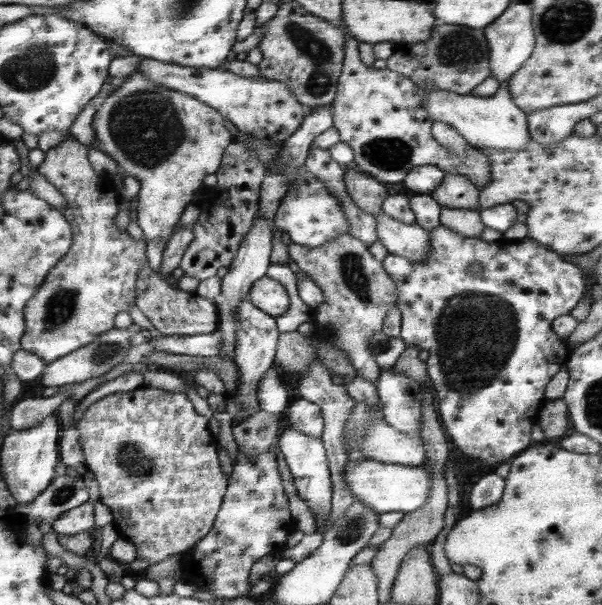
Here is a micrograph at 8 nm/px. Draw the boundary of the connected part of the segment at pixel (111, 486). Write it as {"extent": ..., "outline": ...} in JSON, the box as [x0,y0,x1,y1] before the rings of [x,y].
{"extent":[75,387,225,565],"outline":[[[139,387],[133,391],[125,393],[113,393],[106,395],[101,399],[90,403],[89,407],[75,419],[76,428],[79,434],[78,443],[85,458],[87,470],[93,474],[93,479],[99,486],[99,502],[103,503],[112,516],[112,523],[117,528],[119,537],[130,542],[136,550],[136,557],[141,558],[148,565],[157,563],[170,555],[176,553],[185,553],[191,547],[196,546],[198,542],[210,530],[215,522],[219,505],[223,502],[223,493],[225,493],[225,475],[219,469],[219,461],[217,461],[217,447],[215,447],[215,439],[211,437],[211,433],[207,431],[207,419],[197,415],[191,402],[183,393],[173,393],[155,389],[154,387]]]}

